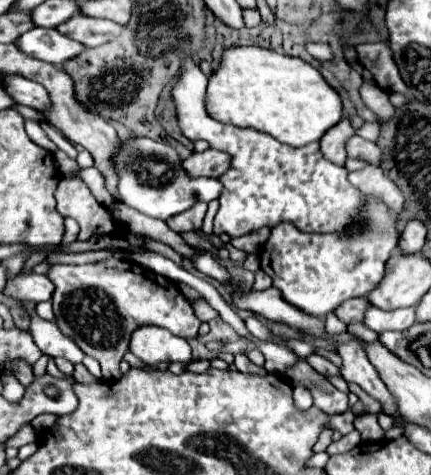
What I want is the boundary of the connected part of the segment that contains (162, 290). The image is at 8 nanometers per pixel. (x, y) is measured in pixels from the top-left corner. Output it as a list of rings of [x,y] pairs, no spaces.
[[[108,259],[88,265],[52,265],[48,277],[56,285],[52,309],[58,329],[86,355],[100,361],[104,381],[118,381],[122,377],[118,365],[128,351],[134,329],[142,325],[168,329],[182,339],[198,337],[200,319],[190,311],[192,307],[178,283],[134,261]]]

